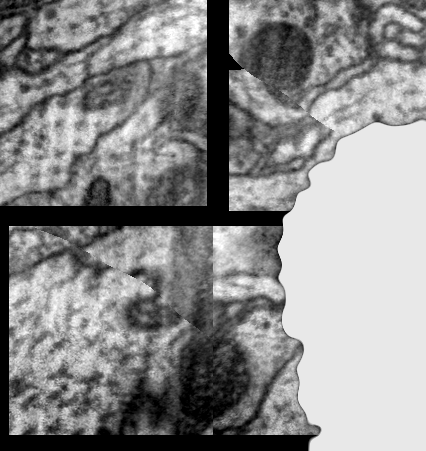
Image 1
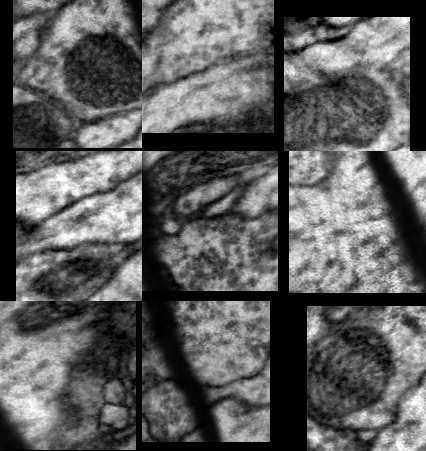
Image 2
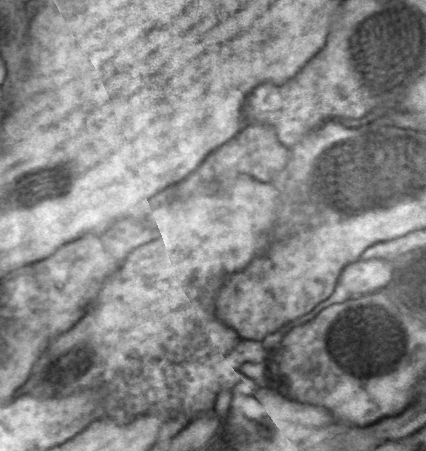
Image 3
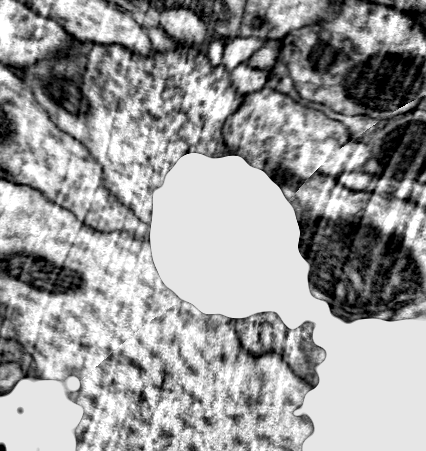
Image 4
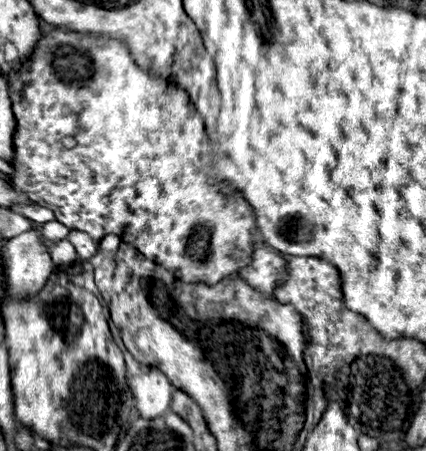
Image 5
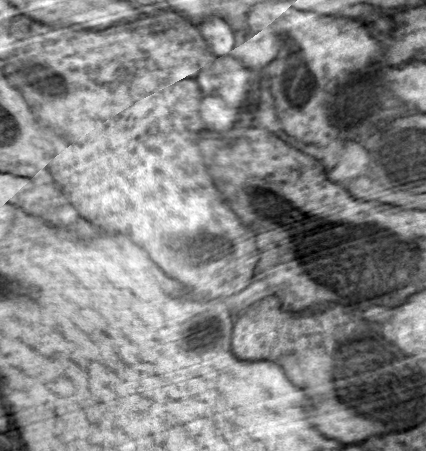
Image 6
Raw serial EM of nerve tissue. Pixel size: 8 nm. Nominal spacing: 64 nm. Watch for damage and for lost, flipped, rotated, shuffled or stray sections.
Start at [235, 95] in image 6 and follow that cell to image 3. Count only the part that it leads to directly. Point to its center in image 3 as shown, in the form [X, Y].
[257, 371]

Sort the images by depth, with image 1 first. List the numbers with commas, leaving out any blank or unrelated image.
1, 2, 3, 4, 5, 6

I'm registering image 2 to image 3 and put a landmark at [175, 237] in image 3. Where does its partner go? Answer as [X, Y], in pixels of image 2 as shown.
[200, 357]

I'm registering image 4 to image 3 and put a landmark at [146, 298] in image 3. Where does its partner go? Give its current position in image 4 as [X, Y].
[151, 177]

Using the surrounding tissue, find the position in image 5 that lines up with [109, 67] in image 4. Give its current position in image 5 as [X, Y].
[39, 125]

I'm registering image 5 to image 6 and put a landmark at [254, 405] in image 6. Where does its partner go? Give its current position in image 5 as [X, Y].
[391, 288]

